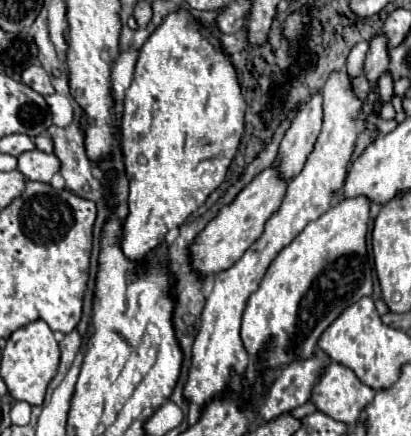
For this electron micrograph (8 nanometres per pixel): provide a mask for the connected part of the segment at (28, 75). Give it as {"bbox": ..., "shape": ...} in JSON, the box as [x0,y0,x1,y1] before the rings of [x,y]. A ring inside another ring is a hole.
{"bbox":[21,65,55,95],"shape":[[[39,65],[27,67],[21,77],[23,77],[23,83],[25,83],[25,85],[29,85],[33,91],[37,91],[37,93],[41,93],[41,95],[51,95],[51,93],[55,93],[55,89],[53,89],[53,85],[51,85],[51,81],[49,81],[49,75],[47,75],[45,69],[39,67]]]}

